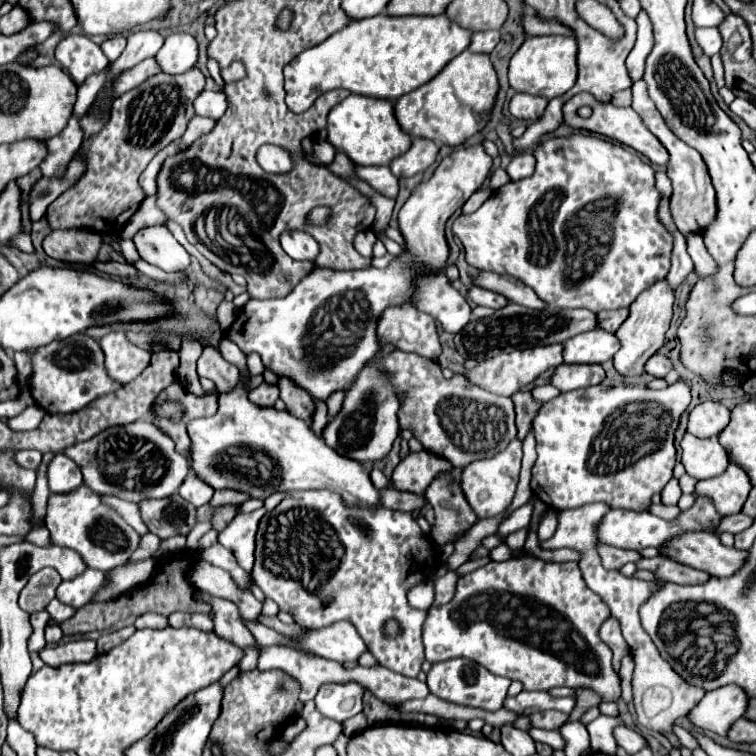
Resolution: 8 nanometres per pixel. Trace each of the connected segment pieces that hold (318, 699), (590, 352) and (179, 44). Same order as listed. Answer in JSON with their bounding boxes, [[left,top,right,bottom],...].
[[315,682,365,722],[563,328,621,364],[155,32,199,74]]

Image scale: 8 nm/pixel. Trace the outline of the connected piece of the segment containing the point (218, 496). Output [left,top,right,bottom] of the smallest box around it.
[210,489,249,507]

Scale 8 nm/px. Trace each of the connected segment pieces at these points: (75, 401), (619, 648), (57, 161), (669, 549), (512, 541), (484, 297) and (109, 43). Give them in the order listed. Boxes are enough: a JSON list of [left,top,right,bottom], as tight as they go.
[[31,334,121,414],[599,618,629,672],[39,116,83,176],[659,532,749,578],[505,528,527,550],[467,286,507,310],[101,36,127,60]]

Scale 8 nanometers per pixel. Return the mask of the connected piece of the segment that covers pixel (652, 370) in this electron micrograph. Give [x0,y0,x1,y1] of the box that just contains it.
[645,354,671,378]

